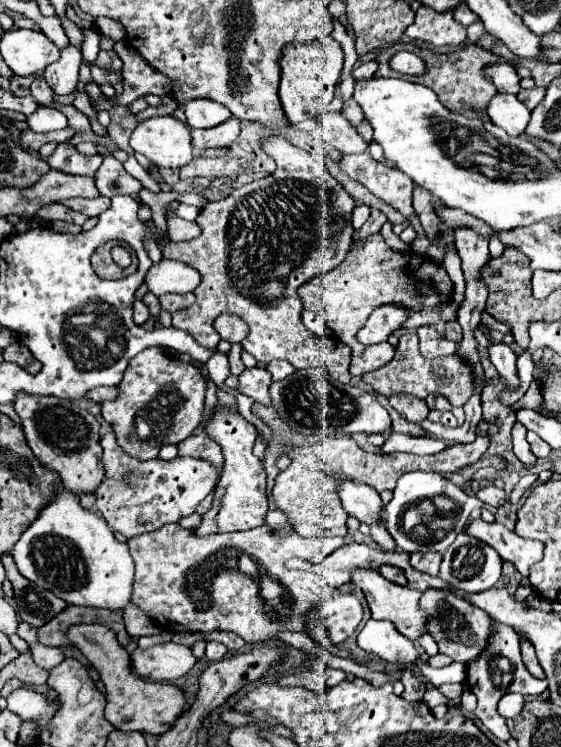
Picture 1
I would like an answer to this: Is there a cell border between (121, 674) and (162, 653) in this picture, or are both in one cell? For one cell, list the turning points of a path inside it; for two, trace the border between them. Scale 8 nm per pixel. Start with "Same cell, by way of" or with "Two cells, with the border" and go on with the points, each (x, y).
Two cells, with the border (129, 653), (130, 666), (135, 675), (152, 682), (174, 682)

